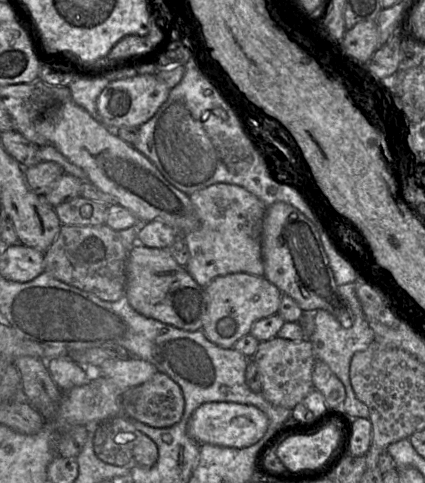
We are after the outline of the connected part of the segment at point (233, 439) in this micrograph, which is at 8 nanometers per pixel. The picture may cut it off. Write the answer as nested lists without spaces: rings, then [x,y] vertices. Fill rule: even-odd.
[[[207,402],[201,404],[192,413],[187,424],[187,434],[199,444],[244,448],[258,442],[265,434],[267,427],[268,418],[255,406],[229,402]]]

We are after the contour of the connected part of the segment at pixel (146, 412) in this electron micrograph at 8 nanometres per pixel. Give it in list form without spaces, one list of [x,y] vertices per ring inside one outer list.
[[[159,371],[148,381],[122,390],[121,403],[126,416],[154,428],[178,423],[184,410],[180,387]]]

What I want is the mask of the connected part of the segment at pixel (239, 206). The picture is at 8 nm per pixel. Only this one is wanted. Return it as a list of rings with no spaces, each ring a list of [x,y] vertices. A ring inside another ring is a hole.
[[[215,183],[189,195],[199,217],[199,227],[189,233],[181,234],[189,249],[190,258],[185,266],[191,277],[205,288],[214,278],[232,273],[248,273],[264,276],[262,259],[263,222],[267,206],[245,188],[228,183]]]

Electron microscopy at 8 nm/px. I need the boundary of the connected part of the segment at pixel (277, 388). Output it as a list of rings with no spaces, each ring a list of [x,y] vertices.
[[[275,336],[259,343],[253,355],[259,379],[260,393],[271,404],[292,410],[313,389],[312,371],[316,357],[309,339],[292,341]]]

